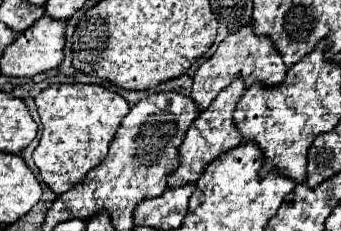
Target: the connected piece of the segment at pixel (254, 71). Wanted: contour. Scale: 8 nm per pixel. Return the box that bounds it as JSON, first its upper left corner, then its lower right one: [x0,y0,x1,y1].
[192,25,286,109]

